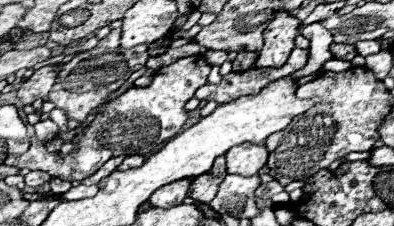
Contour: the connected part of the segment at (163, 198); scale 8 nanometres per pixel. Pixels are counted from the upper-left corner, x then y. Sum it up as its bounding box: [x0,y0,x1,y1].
[150,178,190,208]

